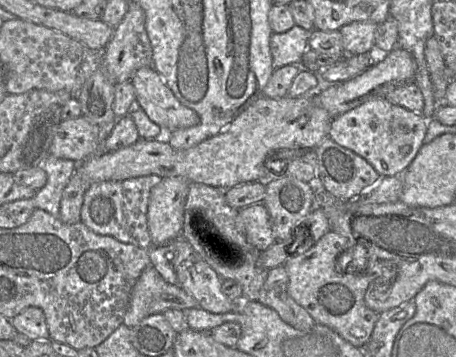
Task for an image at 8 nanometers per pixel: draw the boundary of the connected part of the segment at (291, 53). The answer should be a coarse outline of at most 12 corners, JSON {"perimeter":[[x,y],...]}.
{"perimeter":[[294,25],[273,33],[270,51],[274,70],[299,64],[311,31]]}

